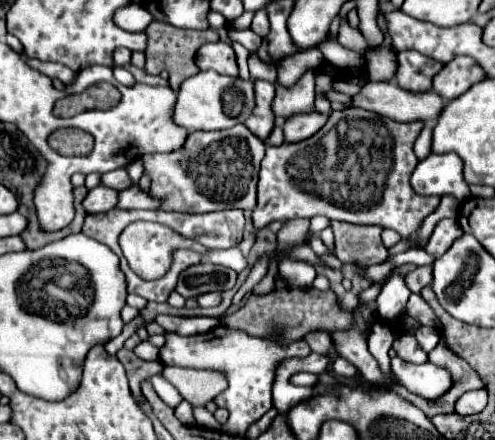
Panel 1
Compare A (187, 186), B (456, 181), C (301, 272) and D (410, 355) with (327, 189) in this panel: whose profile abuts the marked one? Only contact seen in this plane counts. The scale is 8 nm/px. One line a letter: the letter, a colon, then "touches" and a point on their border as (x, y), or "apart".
A: touches (258, 178)
B: touches (413, 189)
C: apart
D: apart

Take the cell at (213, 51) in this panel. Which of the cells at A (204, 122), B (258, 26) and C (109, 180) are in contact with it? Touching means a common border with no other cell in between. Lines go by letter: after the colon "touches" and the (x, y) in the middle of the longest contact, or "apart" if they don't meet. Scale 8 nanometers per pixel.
A: touches (219, 73)
B: apart
C: apart

